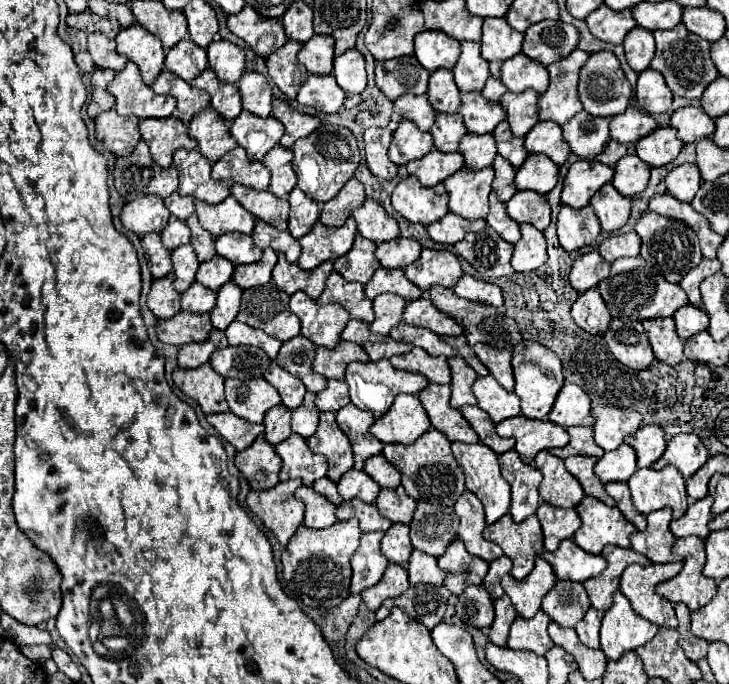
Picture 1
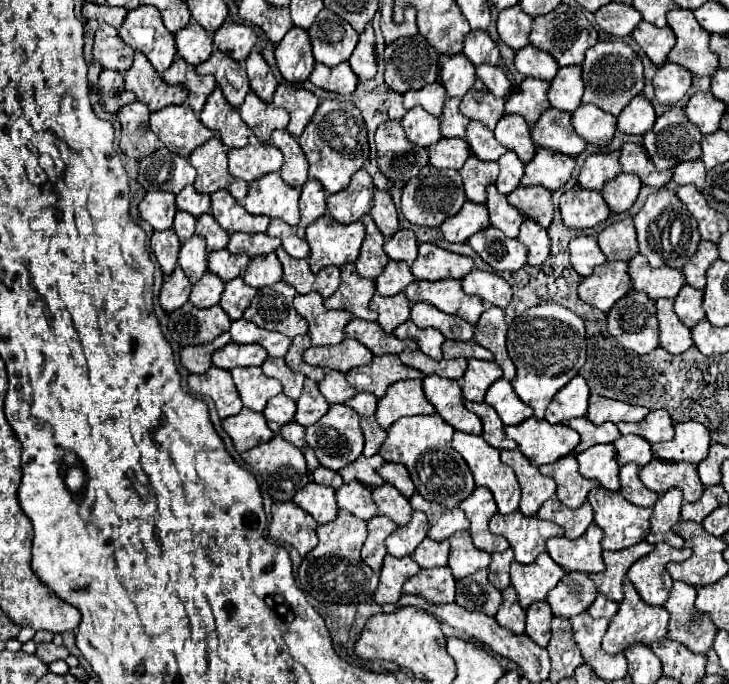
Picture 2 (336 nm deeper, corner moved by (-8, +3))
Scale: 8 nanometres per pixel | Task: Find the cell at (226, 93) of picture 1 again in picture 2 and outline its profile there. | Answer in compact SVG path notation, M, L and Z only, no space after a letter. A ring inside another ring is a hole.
M214 50L206 62L196 66L196 72L198 74L212 74L216 78L218 86L222 88L226 100L234 108L238 108L244 102L244 96L250 92L244 64L232 60L228 54L220 52L220 50Z

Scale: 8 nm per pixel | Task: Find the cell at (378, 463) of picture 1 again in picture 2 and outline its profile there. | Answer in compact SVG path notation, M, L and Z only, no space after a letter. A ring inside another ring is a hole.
M386 462L386 464L380 468L380 476L382 476L388 484L396 486L406 498L410 498L410 496L414 494L414 484L412 484L412 480L410 480L408 470L404 468L404 464Z

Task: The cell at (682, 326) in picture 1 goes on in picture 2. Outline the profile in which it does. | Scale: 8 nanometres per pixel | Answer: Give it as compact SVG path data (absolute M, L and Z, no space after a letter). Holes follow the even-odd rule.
M686 284L674 300L674 312L688 328L696 326L706 316L702 308L702 292Z

